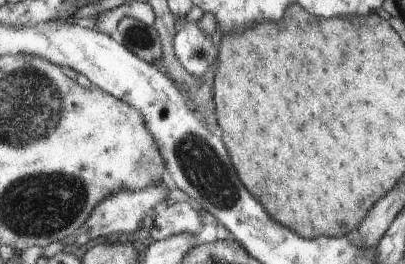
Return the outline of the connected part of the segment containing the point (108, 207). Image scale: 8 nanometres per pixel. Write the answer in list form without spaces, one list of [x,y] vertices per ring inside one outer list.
[[[162,181],[160,184],[153,184],[150,187],[138,190],[137,192],[125,192],[120,190],[114,195],[103,199],[98,206],[92,210],[90,217],[82,226],[77,230],[78,236],[76,237],[77,247],[87,247],[92,239],[98,239],[98,237],[106,237],[106,233],[132,233],[136,227],[138,227],[138,221],[146,215],[146,211],[150,211],[156,203],[163,201],[168,195],[168,191],[172,184],[170,181]]]

